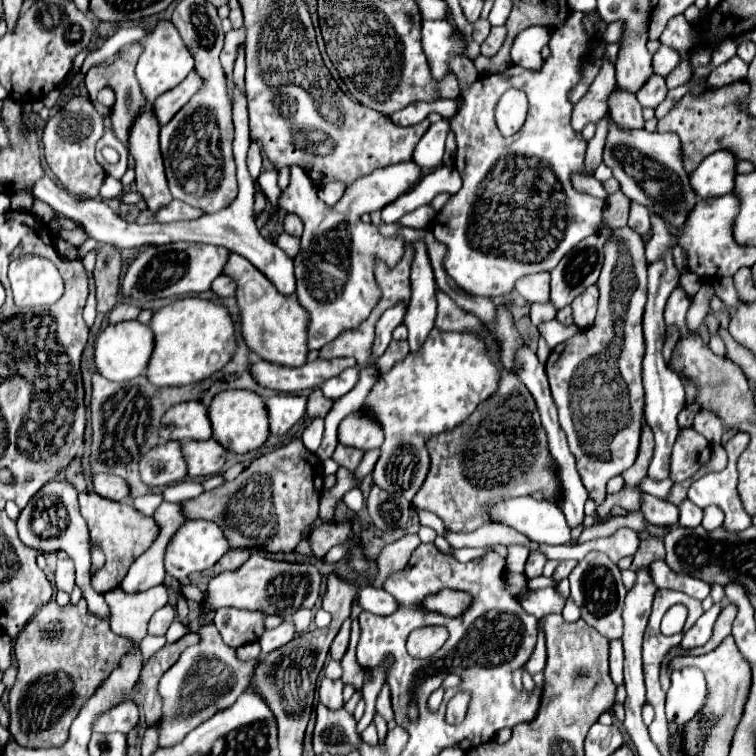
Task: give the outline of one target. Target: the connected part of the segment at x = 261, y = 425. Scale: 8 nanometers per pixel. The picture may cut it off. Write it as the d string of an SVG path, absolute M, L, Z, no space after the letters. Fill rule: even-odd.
M224 390L212 398L208 406L208 418L212 424L212 438L218 440L228 452L246 454L260 448L270 430L268 430L268 412L264 400L250 390Z

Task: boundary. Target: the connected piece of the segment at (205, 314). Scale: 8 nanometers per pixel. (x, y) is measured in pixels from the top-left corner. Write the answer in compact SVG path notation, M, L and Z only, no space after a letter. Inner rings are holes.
M178 298L154 312L148 326L154 334L154 350L146 368L146 378L158 388L200 382L222 370L236 350L234 324L228 310L208 300Z

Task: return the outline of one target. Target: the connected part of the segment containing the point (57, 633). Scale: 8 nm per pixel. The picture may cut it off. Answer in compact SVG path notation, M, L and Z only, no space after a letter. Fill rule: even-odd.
M84 598L64 608L54 600L44 604L14 642L18 678L8 702L12 738L18 740L18 724L22 724L22 746L60 746L68 738L68 728L84 702L118 666L130 646L130 640L116 636L106 620L88 612Z

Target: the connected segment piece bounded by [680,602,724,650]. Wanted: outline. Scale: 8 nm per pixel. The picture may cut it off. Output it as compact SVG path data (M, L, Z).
M718 602L718 604L714 604L708 612L704 612L704 614L700 616L700 620L698 620L690 630L684 632L684 638L682 638L682 642L680 642L680 648L688 650L688 648L694 648L694 646L702 646L702 644L712 636L714 622L716 622L718 614L722 612L722 608L724 608L724 606Z

